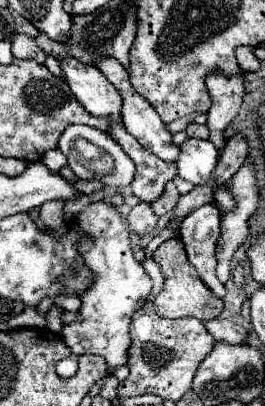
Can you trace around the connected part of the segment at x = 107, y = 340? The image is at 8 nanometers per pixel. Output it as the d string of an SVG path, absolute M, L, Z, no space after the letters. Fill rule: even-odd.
M104 200L90 202L76 218L76 226L84 234L78 242L78 254L90 268L94 282L80 294L82 304L78 308L78 318L72 324L64 324L60 334L74 356L98 354L106 360L106 370L114 374L116 368L126 366L130 360L130 316L146 304L152 280L144 266L132 256L128 226L118 210Z

